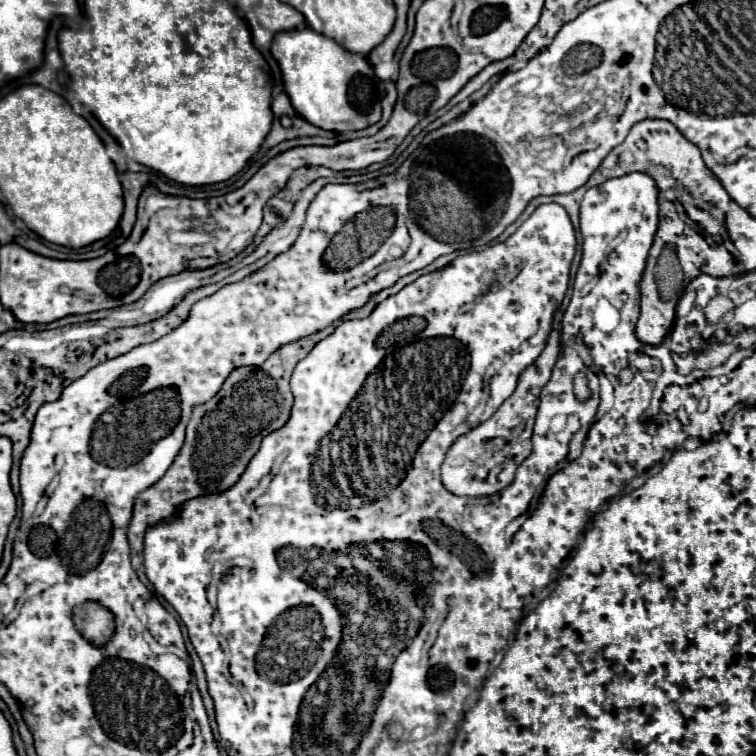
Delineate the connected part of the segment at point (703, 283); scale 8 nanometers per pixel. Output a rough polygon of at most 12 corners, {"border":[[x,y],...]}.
{"border":[[701,274],[690,283],[701,307],[718,292],[716,280]]}

